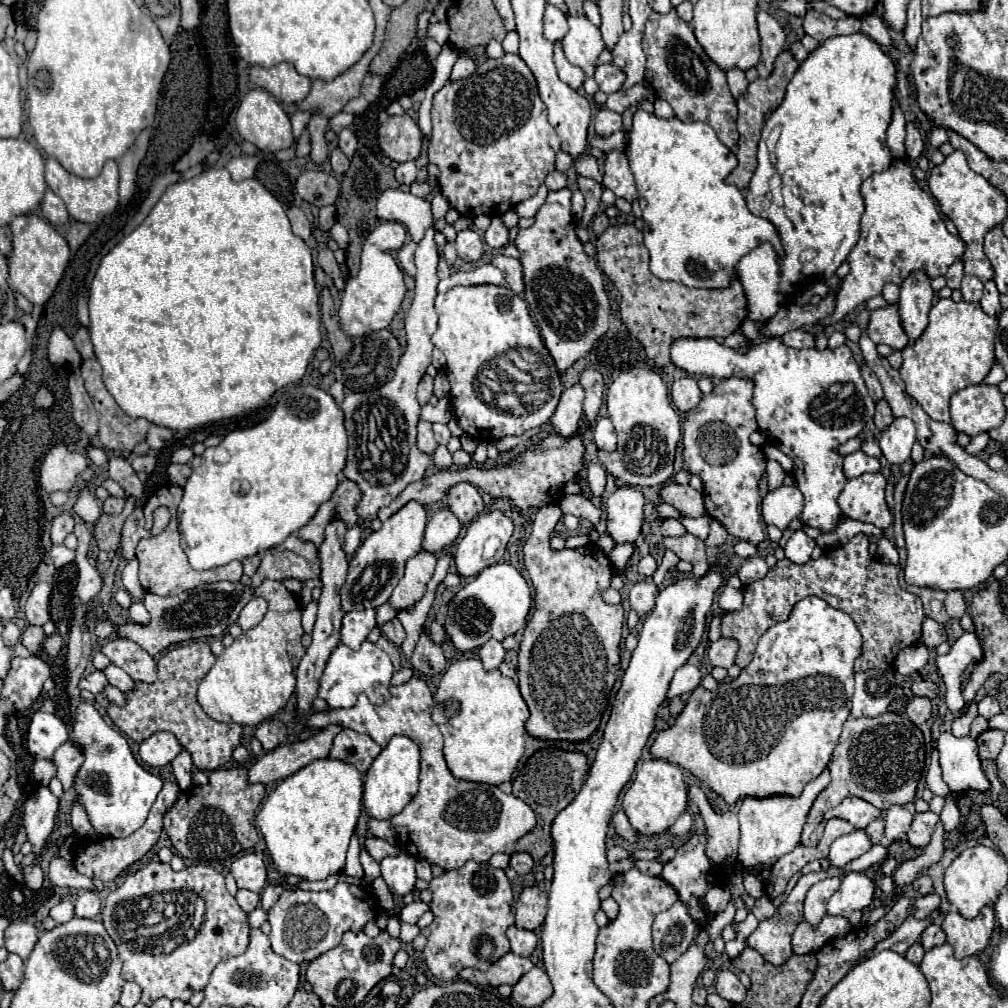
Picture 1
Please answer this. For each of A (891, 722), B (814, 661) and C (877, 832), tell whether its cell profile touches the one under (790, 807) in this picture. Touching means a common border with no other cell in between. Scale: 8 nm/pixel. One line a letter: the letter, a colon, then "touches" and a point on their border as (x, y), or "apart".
A: touches (813, 803)
B: touches (785, 793)
C: apart

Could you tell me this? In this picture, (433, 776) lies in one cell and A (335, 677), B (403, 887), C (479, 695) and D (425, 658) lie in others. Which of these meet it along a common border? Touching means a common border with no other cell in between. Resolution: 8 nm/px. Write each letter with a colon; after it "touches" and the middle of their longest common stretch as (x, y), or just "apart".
A: touches (367, 698)
B: touches (409, 854)
C: touches (443, 751)
D: touches (422, 676)

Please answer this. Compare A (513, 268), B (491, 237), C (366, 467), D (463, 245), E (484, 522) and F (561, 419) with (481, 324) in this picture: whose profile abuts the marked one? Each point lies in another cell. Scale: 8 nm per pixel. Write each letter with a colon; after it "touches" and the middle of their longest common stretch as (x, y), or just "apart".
A: touches (513, 291)
B: apart
C: touches (437, 322)
D: apart
E: apart
F: touches (556, 404)

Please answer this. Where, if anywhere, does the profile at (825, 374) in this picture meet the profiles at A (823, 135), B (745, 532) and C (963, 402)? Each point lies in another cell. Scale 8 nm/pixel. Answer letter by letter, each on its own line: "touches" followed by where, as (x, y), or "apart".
A: touches (756, 320)
B: touches (751, 397)
C: apart

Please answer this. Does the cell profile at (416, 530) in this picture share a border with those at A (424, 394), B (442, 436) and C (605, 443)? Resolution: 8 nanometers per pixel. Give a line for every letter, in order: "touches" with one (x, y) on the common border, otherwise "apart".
A: apart
B: apart
C: apart

